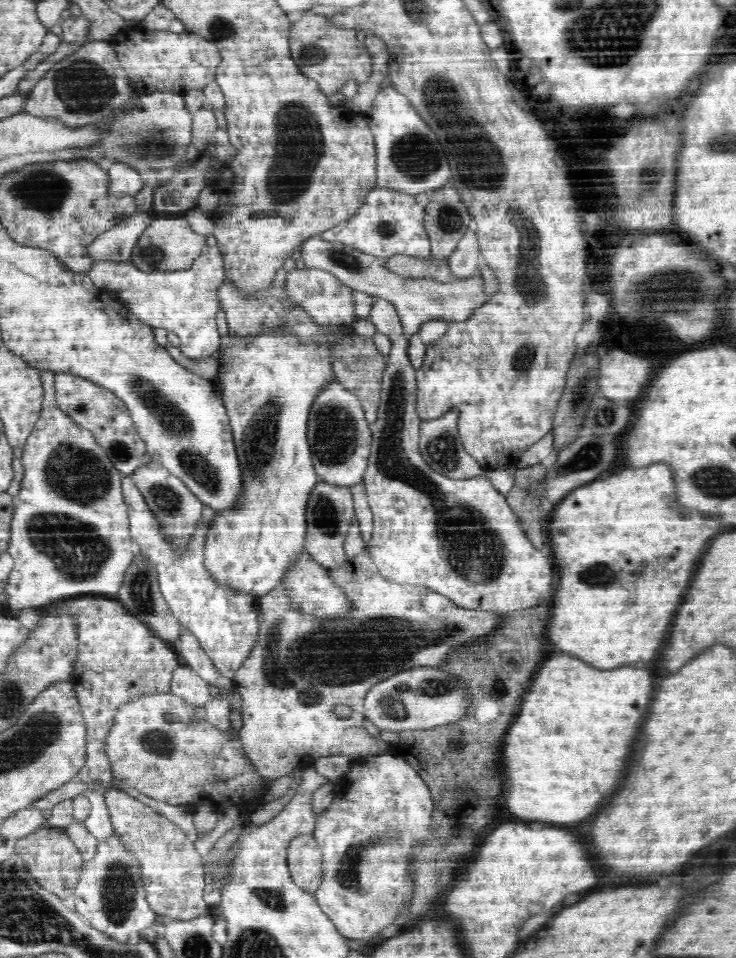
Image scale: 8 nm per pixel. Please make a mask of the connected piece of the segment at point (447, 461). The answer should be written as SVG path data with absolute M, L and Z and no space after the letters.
M450 412L446 416L422 421L419 424L419 451L428 466L441 475L451 479L467 479L483 476L485 470L482 465L464 448L459 437L457 416Z

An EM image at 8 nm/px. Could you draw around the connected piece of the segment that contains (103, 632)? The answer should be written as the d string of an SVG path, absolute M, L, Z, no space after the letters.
M76 596L66 598L56 603L59 612L67 616L73 622L77 638L77 659L74 666L73 677L70 683L79 704L79 714L83 718L86 732L86 760L80 772L76 775L80 779L100 779L112 784L113 788L118 788L127 792L127 794L144 806L152 809L158 816L163 816L170 824L173 824L178 830L182 830L186 838L194 843L197 838L196 826L194 825L192 813L187 812L181 806L167 804L165 801L154 802L144 794L135 792L130 788L123 788L119 782L112 780L110 775L110 763L104 756L104 739L106 739L107 730L111 726L111 718L115 713L115 708L124 701L127 701L132 695L140 693L149 693L150 691L166 692L170 690L171 670L178 666L175 651L164 641L159 640L142 624L138 619L128 613L118 599L108 599L101 596Z

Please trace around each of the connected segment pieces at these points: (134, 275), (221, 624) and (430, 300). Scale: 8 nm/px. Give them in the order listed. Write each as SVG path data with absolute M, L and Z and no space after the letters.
M220 245L206 246L187 270L150 272L137 270L129 263L93 262L87 272L93 284L118 293L118 298L130 307L143 322L154 329L173 331L180 338L179 352L183 358L200 364L210 358L216 360L221 348L217 326L220 308L218 286L225 275L225 255Z
M126 476L122 482L123 497L129 510L129 525L133 540L141 556L155 572L159 591L167 602L178 624L195 638L202 650L222 671L232 679L236 671L249 658L262 634L261 596L254 591L244 591L232 583L218 581L206 565L206 544L210 537L209 526L202 517L195 520L194 532L183 543L174 543L162 519L150 509L144 495Z
M317 235L303 242L302 258L308 268L330 270L355 291L364 291L391 302L397 308L408 335L420 332L429 322L466 322L480 306L492 298L486 293L486 281L479 270L467 277L456 277L451 282L440 282L429 275L412 278L393 272L387 268L382 258L374 254L366 254L343 243L320 240Z

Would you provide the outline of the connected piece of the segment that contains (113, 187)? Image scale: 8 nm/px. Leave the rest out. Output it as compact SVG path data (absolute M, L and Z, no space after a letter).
M112 164L105 173L108 179L107 195L114 200L136 196L144 188L142 178L133 168Z

